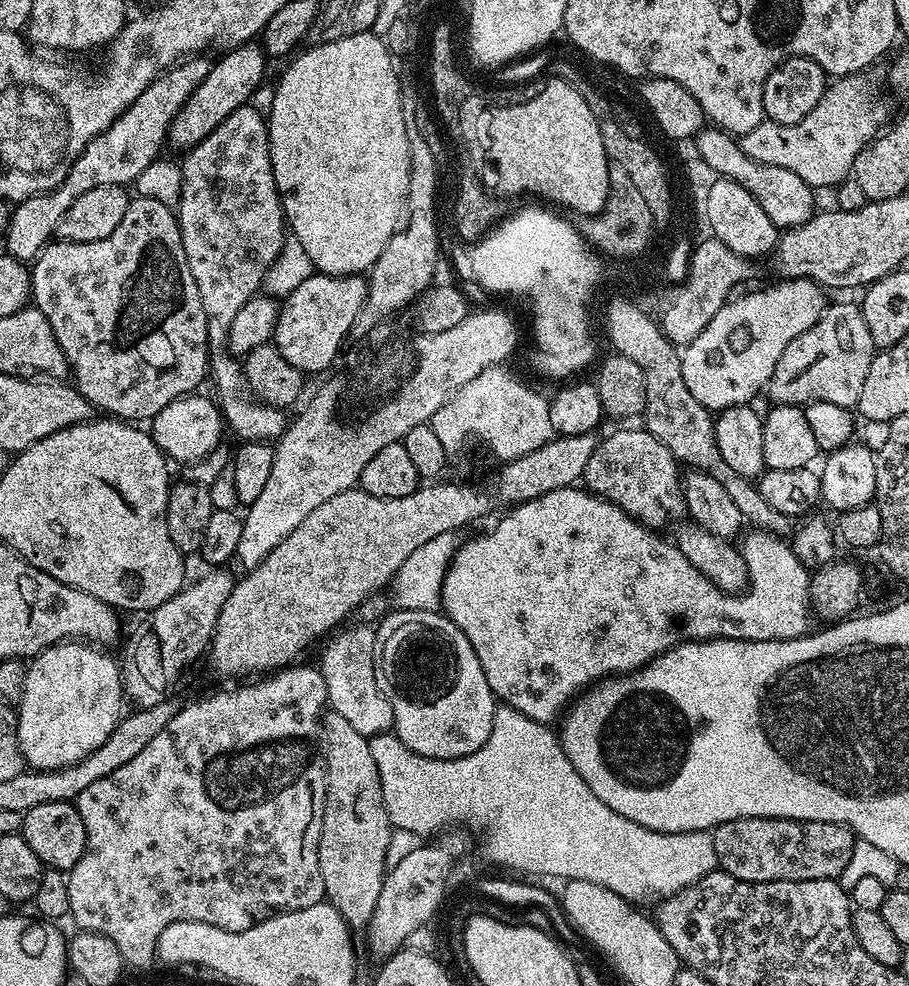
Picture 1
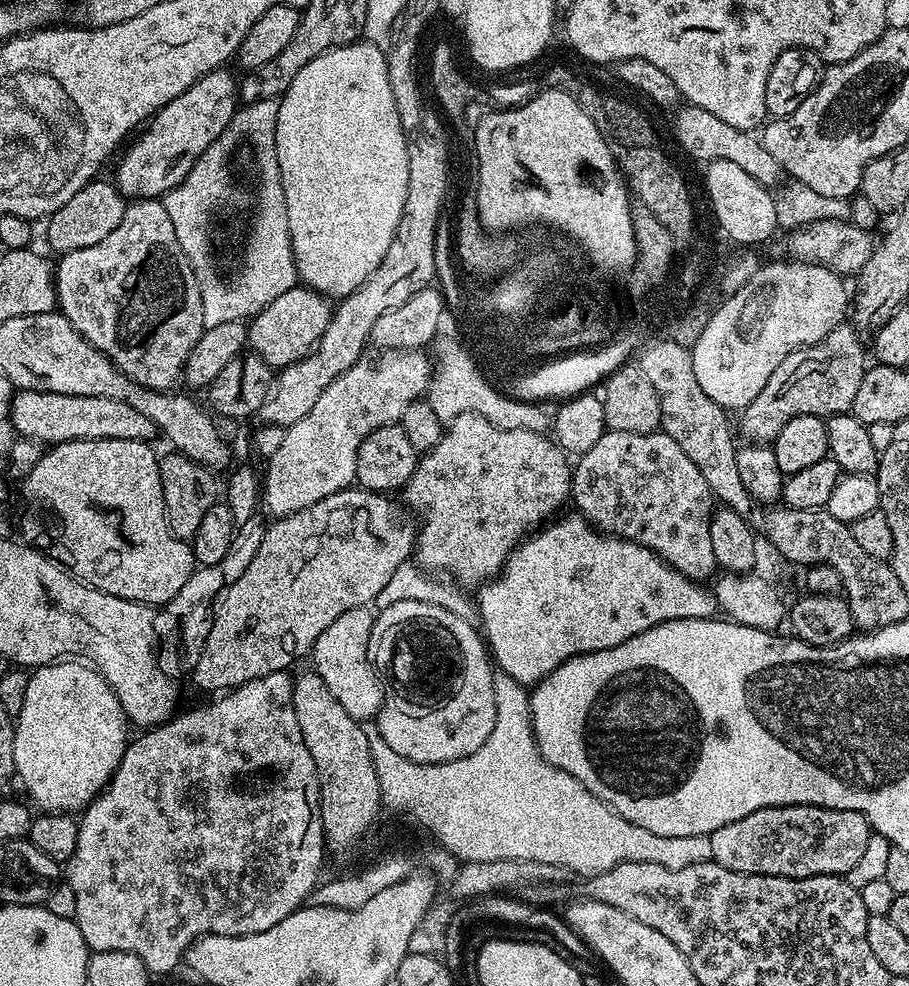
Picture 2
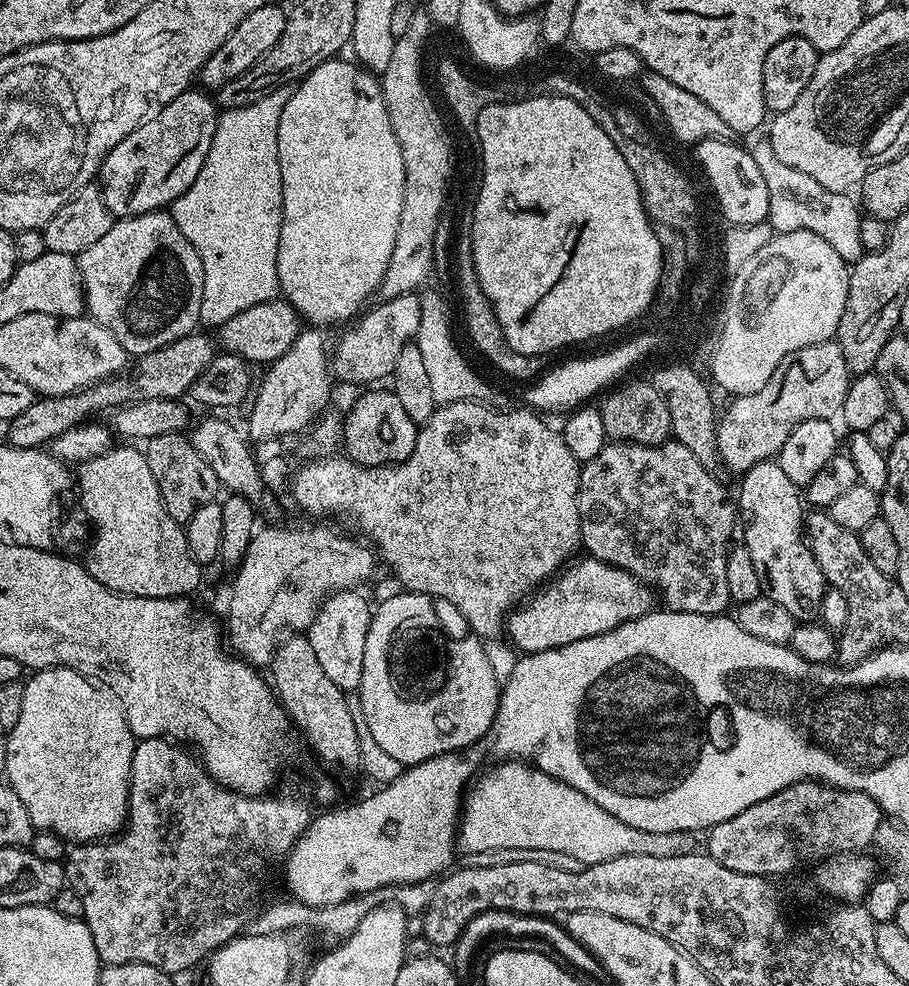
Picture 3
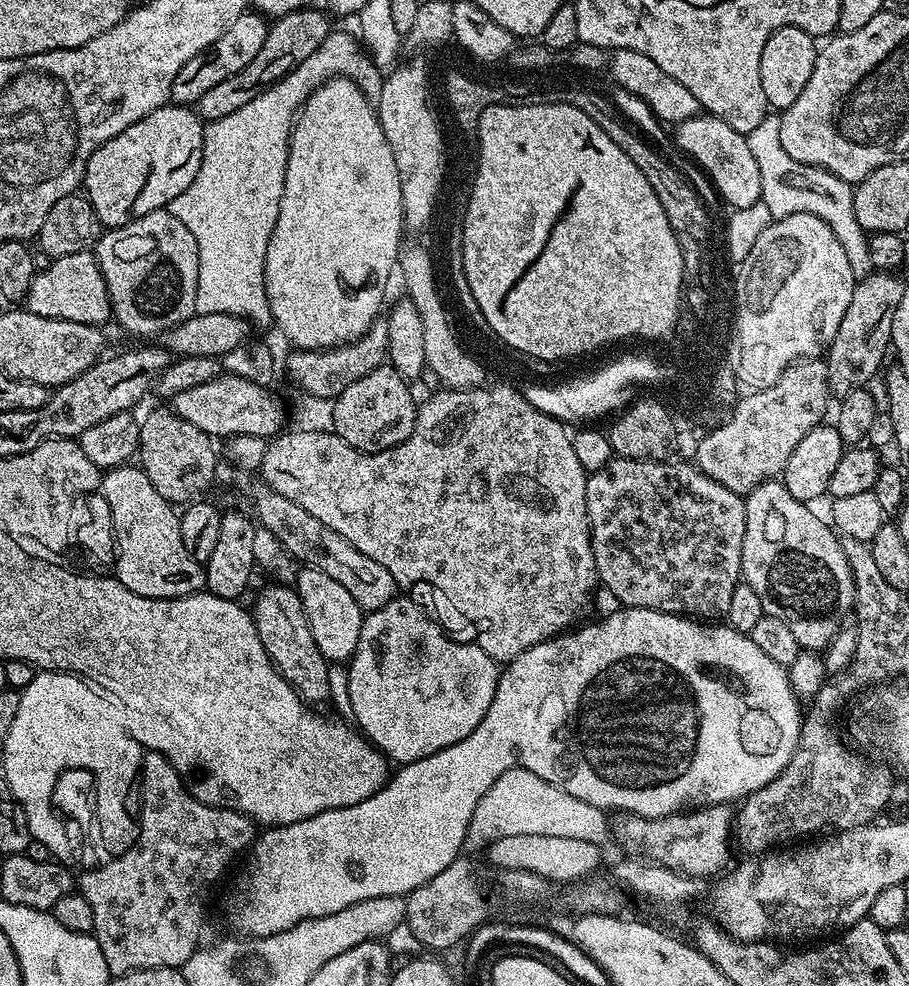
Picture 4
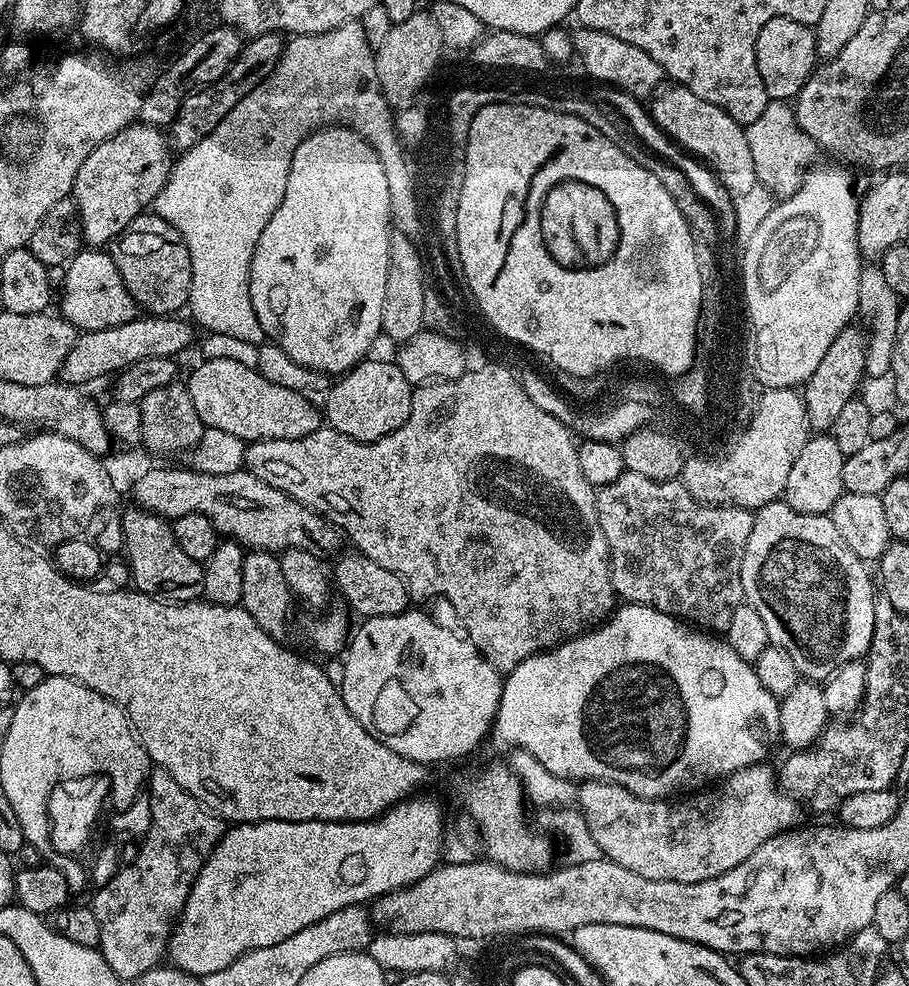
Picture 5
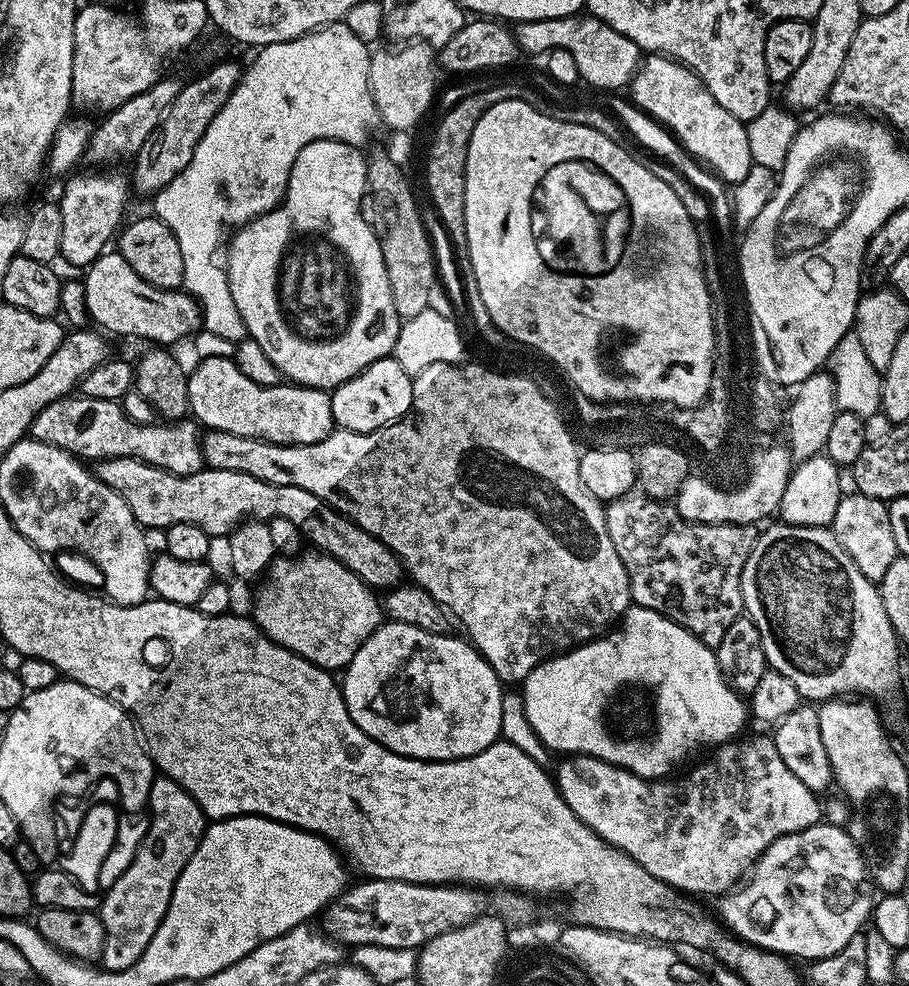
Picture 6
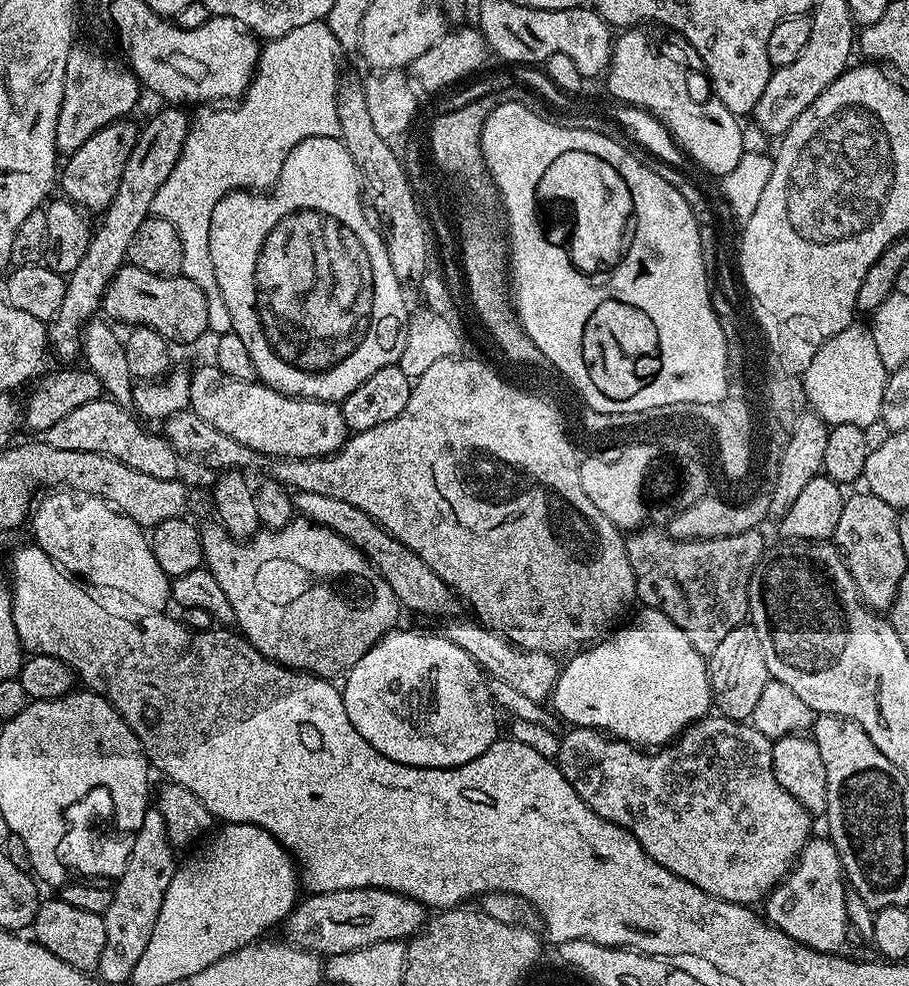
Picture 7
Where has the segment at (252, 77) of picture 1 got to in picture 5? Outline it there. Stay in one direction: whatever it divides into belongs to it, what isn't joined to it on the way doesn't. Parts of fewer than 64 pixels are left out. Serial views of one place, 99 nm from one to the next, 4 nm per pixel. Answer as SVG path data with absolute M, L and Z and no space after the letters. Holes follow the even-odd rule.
M127 124L118 134L94 146L86 154L86 162L78 166L71 199L75 200L80 215L80 235L85 245L111 245L136 216L155 205L156 195L168 181L174 163L169 137L160 132L163 131L154 124Z

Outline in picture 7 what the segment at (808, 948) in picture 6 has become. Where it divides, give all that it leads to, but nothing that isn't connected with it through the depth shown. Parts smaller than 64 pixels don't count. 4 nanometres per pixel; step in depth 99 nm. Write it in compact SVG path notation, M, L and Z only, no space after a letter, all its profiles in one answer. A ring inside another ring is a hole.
M827 838L809 839L798 857L798 863L768 893L763 908L768 923L790 934L790 938L799 944L819 952L839 953L843 949L840 947L844 939L850 936L850 925L846 914L846 877L840 865L840 855L832 841Z

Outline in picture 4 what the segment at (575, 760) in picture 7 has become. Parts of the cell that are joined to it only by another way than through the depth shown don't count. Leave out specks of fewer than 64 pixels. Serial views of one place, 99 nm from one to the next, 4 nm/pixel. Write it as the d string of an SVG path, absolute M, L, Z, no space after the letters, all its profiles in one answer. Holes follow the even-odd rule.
M714 804L653 820L624 814L619 820L621 838L654 864L697 878L715 877L729 867L728 859L734 851L734 812L727 804Z

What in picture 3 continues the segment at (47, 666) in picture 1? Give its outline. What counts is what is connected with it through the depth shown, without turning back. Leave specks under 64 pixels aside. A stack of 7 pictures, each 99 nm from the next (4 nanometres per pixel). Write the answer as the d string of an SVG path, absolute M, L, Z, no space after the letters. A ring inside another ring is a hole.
M41 668L33 671L24 684L22 715L18 718L18 722L14 722L7 736L6 762L2 765L2 772L8 775L6 777L8 787L14 790L14 794L18 794L18 798L22 798L22 806L26 806L26 811L30 813L30 822L39 831L53 832L55 836L61 836L65 842L100 842L105 838L115 837L127 825L128 787L130 787L132 759L138 740L132 735L120 700L113 692L97 684L96 681L88 679L87 676L83 676L81 672L75 672L69 668Z

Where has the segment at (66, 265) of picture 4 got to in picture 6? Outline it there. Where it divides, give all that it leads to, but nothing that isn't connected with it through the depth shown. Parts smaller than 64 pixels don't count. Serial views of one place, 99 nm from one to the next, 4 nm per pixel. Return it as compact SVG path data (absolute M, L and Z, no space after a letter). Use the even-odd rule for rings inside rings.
M105 250L88 265L83 276L84 308L97 324L93 325L113 337L137 336L140 340L152 340L148 342L156 346L172 346L168 344L176 344L191 332L201 331L200 307L194 297L183 290L150 286L150 282L134 274L118 250Z

